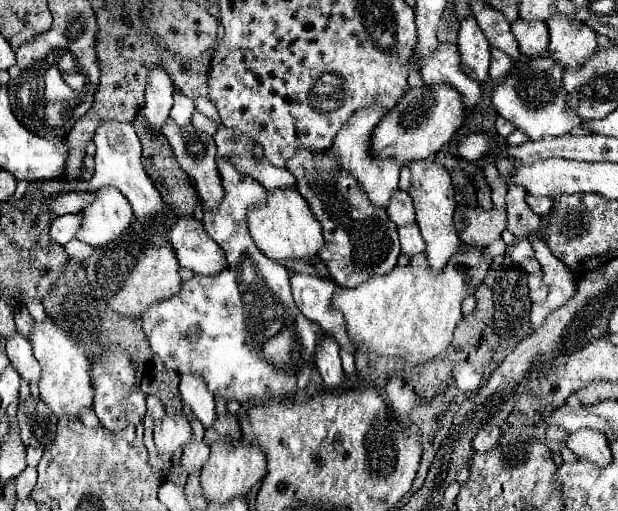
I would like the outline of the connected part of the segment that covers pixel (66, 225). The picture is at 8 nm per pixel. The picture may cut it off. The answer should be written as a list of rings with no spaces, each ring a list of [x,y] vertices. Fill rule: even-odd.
[[[66,215],[66,217],[56,217],[50,225],[50,239],[64,245],[68,243],[70,239],[74,239],[74,233],[76,229],[80,227],[80,215]]]

